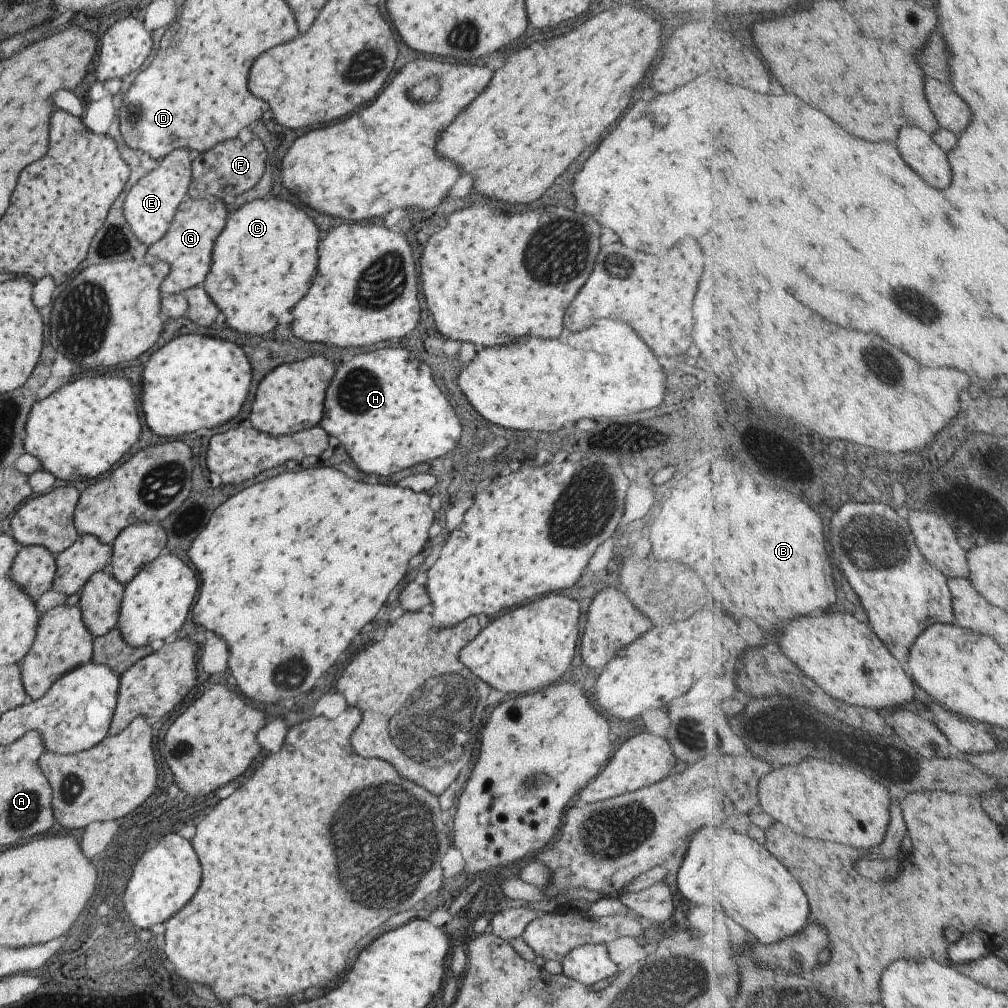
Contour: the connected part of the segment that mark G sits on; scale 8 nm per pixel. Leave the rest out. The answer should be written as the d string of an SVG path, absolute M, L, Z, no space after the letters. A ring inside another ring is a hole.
M186 196L179 203L167 232L157 242L147 247L149 256L170 266L168 275L158 286L161 296L181 293L185 289L202 284L209 270L209 256L214 240L223 230L229 211L223 202L212 196L200 199Z

